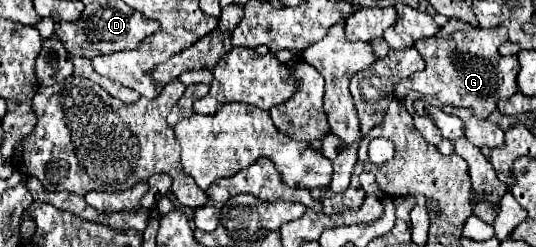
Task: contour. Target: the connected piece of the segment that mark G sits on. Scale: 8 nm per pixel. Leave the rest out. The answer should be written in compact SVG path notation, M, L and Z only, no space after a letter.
M447 25L447 31L441 27L433 37L419 39L415 43L427 65L421 73L413 73L395 85L395 99L405 99L411 91L417 91L421 95L437 97L441 103L447 105L469 107L479 119L487 119L497 109L499 99L511 97L517 91L517 57L501 57L497 53L497 47L507 41L507 29L479 29L465 25L451 37L449 27L451 25Z

